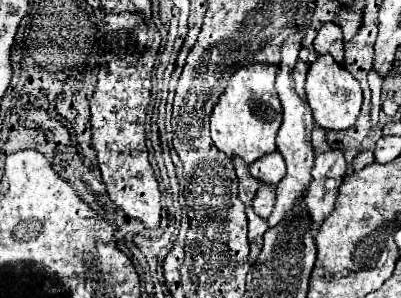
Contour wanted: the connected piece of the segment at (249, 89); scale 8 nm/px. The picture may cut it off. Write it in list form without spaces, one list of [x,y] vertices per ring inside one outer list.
[[[252,64],[240,68],[228,82],[228,88],[220,96],[210,116],[212,142],[228,156],[240,156],[246,164],[254,164],[258,158],[276,152],[276,132],[282,124],[282,104],[276,92],[278,66]]]

